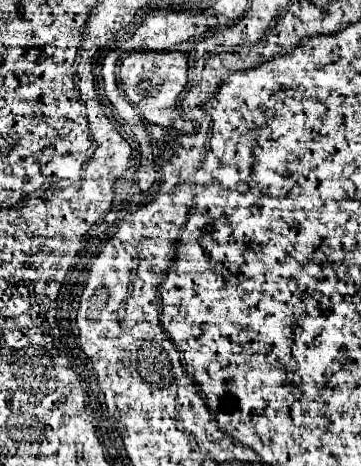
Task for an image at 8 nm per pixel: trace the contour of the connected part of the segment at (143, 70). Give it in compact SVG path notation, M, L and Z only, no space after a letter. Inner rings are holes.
M135 51L123 59L119 77L129 101L138 107L143 118L164 128L191 131L191 121L181 117L179 95L187 85L188 58L181 51Z

